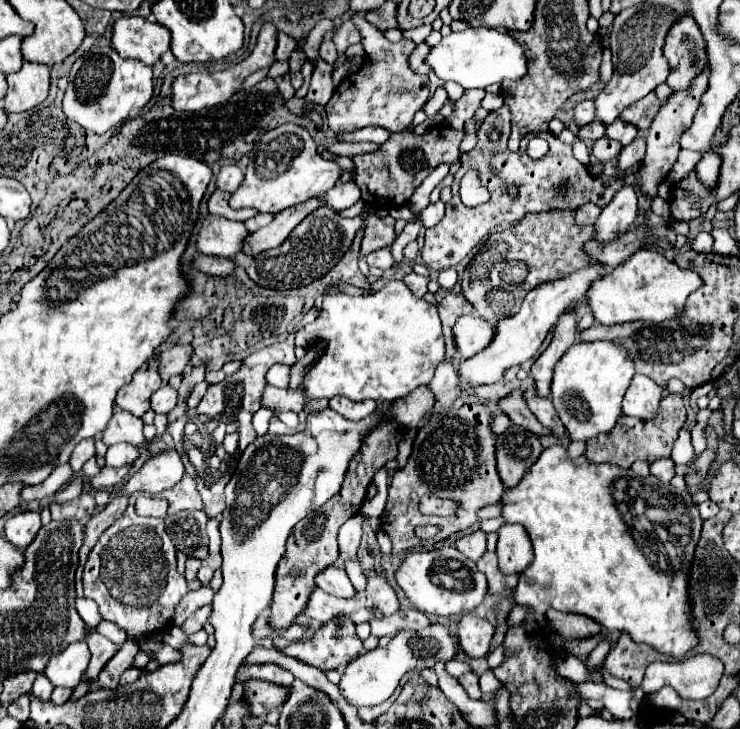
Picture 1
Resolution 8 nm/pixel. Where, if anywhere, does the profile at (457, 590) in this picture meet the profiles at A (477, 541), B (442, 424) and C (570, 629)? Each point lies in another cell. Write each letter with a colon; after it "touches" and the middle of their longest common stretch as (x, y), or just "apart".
A: touches (464, 555)
B: touches (412, 549)
C: apart

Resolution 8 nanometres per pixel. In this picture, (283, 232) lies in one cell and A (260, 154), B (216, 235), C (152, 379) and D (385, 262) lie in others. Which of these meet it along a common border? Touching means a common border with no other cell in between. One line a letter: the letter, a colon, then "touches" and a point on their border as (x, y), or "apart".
A: touches (297, 204)
B: touches (243, 242)
C: apart
D: apart

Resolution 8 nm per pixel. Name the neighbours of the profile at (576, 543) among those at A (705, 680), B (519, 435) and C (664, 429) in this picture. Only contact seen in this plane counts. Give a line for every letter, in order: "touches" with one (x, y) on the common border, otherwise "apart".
A: touches (677, 659)
B: touches (526, 471)
C: touches (605, 462)

